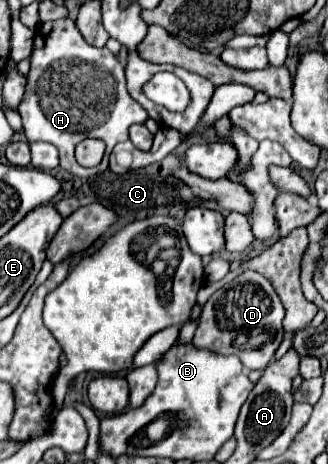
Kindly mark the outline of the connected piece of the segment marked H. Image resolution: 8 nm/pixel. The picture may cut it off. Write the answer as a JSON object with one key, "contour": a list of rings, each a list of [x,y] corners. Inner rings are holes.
{"contour":[[[58,19],[40,23],[34,35],[34,49],[30,55],[30,73],[24,99],[18,107],[24,135],[32,141],[52,143],[60,151],[60,167],[78,177],[92,177],[108,167],[112,147],[128,139],[128,127],[144,123],[148,113],[126,91],[124,67],[106,47],[92,47],[84,41],[72,19]],[[86,139],[100,139],[106,145],[100,165],[86,169],[74,159],[74,147]]]}

